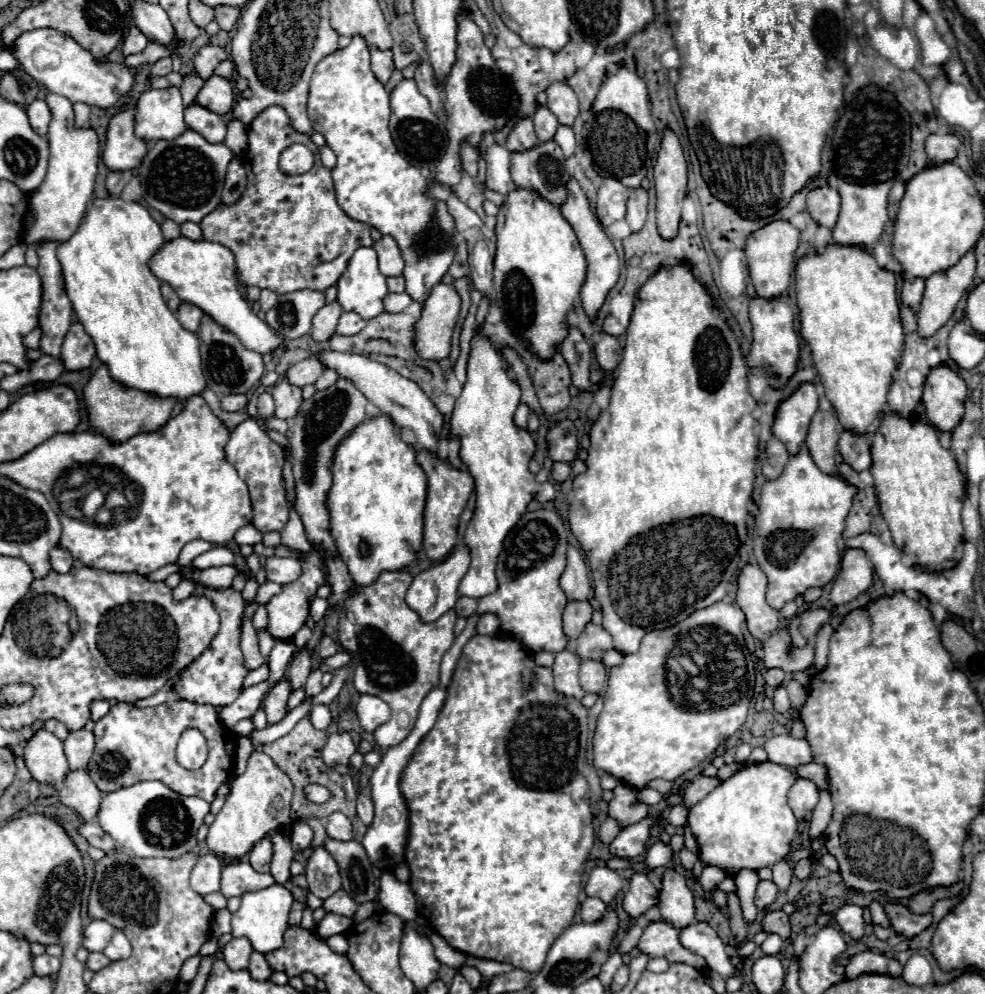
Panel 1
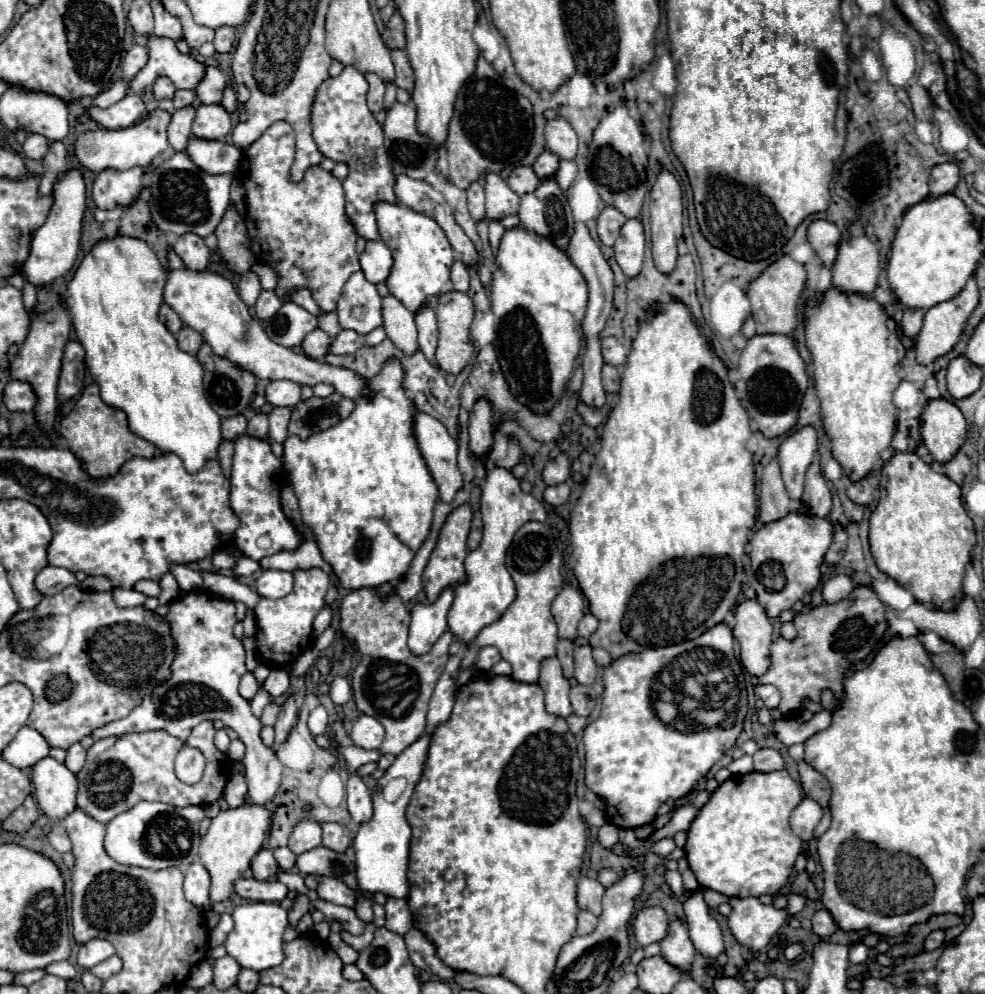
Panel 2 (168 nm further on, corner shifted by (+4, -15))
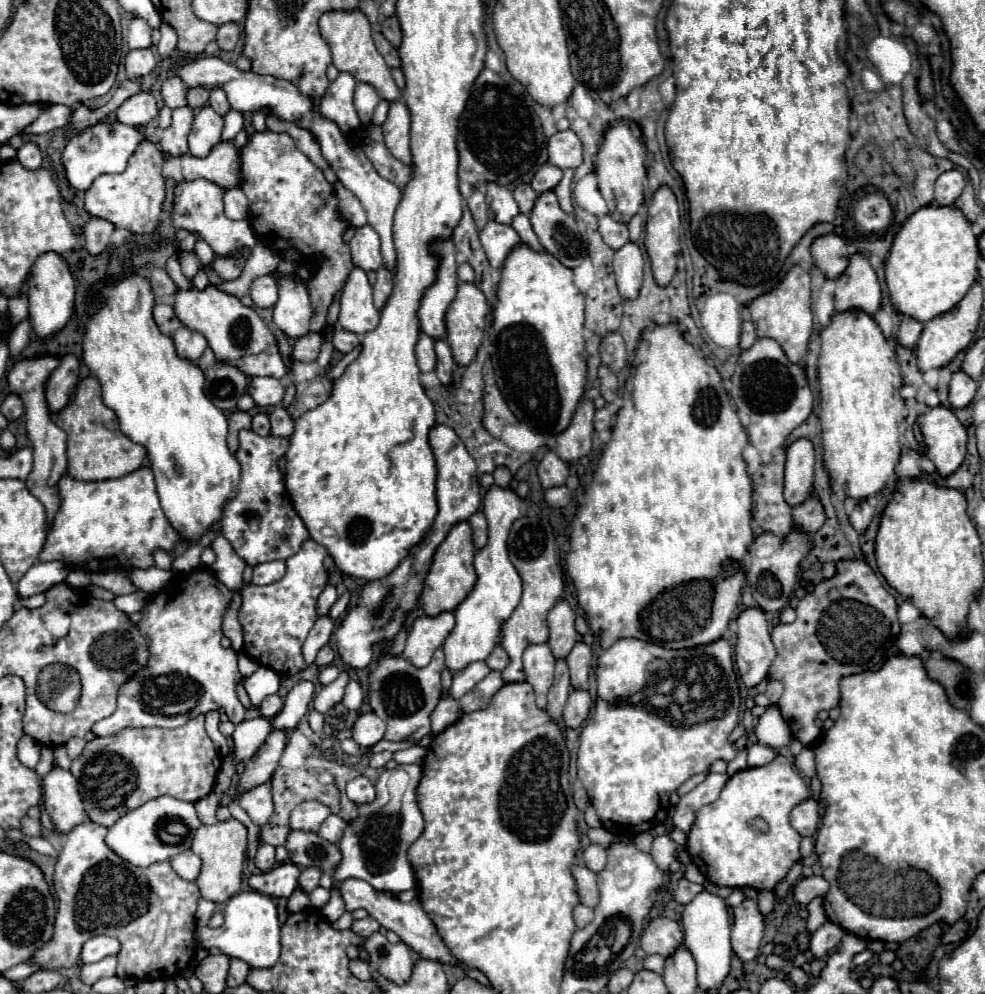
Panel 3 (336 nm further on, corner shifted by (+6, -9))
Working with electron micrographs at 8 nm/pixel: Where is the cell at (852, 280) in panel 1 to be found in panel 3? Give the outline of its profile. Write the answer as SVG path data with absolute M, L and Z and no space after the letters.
M862 310L836 312L830 324L820 332L820 356L818 356L818 382L820 382L820 424L824 444L824 468L830 478L838 482L846 496L864 500L878 494L888 478L894 474L894 466L900 456L900 432L898 424L904 420L904 400L900 398L900 366L896 352L888 338L882 334L876 320Z

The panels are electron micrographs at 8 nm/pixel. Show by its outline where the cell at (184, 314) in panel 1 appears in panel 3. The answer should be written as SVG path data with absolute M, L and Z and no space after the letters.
M186 326L178 328L178 330L174 332L172 340L174 340L174 344L176 344L178 356L188 358L188 360L194 360L194 362L202 356L204 348L208 346L208 344L206 344L206 338L204 338L200 332L190 330L190 328L186 328Z

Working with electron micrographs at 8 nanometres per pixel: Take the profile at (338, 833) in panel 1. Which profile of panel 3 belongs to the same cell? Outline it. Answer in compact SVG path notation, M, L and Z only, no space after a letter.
M330 814L330 816L322 822L318 834L320 834L322 838L326 838L328 842L334 842L334 844L336 844L336 842L340 842L344 828L346 828L346 822L344 822L340 816Z

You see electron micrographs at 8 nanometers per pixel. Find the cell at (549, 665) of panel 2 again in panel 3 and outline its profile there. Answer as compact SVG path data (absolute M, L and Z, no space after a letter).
M532 644L524 650L524 672L526 682L534 686L538 708L546 708L548 690L554 680L554 656L548 644Z

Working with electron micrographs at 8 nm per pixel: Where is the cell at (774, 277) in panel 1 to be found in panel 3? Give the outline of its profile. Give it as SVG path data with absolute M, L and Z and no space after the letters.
M792 266L786 276L766 294L760 294L748 304L752 322L756 326L758 338L772 338L776 340L786 356L792 362L802 362L808 352L808 338L812 332L812 312L810 312L810 274L800 268Z

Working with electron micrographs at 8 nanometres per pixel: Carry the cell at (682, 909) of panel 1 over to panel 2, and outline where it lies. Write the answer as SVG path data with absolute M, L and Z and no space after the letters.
M674 920L670 924L670 930L668 930L668 936L660 942L662 946L662 958L680 968L682 972L688 972L692 962L694 962L694 956L696 956L696 950L690 942L690 936L688 936L688 928L680 922L680 920Z

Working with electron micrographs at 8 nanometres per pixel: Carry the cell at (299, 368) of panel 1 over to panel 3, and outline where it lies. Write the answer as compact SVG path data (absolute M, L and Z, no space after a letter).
M254 378L250 382L250 396L258 406L276 406L282 402L286 388L276 378Z

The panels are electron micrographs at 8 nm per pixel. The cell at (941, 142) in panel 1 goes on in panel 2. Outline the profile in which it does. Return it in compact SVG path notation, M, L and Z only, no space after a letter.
M954 162L938 164L930 174L930 196L938 198L944 194L952 194L956 184L960 182L960 166Z

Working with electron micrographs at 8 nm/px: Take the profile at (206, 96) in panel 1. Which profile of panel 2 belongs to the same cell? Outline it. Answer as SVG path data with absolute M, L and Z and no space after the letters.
M200 104L192 124L192 134L202 140L224 140L232 130L232 118L220 104Z

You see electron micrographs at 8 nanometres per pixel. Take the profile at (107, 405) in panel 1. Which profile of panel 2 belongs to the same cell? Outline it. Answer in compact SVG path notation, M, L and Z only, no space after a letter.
M90 384L82 390L80 400L74 404L72 412L60 422L60 434L68 444L68 450L80 460L86 474L92 478L108 478L118 474L124 462L132 458L154 458L156 448L144 438L128 430L126 414L118 408L110 408L100 400L98 386Z

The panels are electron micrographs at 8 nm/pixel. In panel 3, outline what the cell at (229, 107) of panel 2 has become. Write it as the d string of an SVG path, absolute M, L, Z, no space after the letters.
M230 108L224 114L224 132L222 132L222 140L232 140L240 130L244 128L244 118L238 110Z

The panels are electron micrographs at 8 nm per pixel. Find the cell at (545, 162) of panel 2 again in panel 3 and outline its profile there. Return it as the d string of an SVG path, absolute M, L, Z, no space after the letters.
M546 162L536 170L536 174L532 178L532 186L540 194L542 190L552 190L560 182L560 178L562 178L562 170L558 166Z

